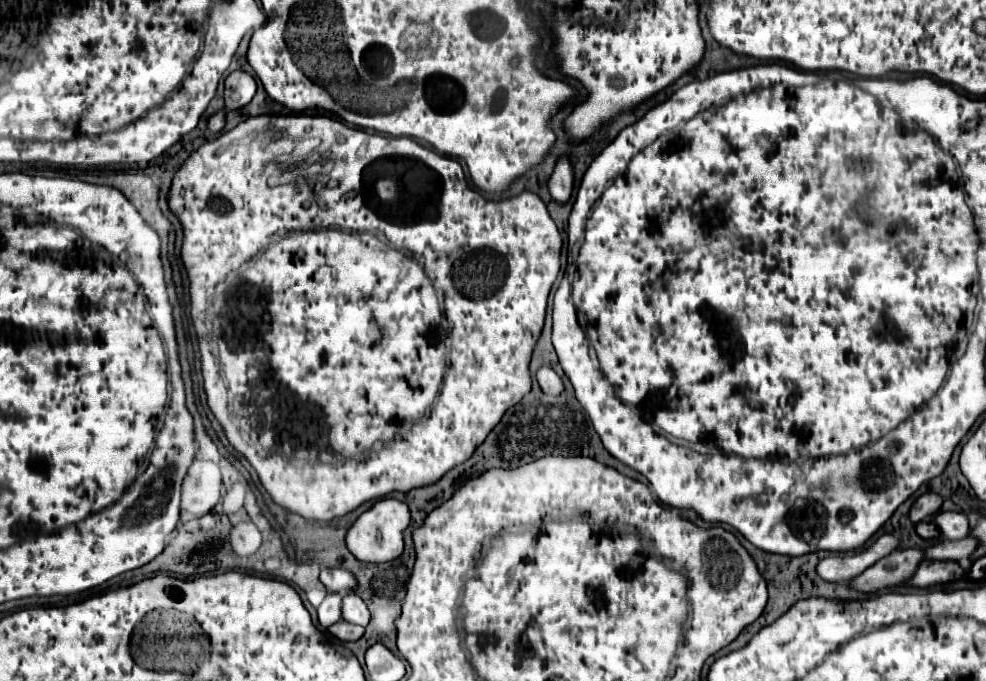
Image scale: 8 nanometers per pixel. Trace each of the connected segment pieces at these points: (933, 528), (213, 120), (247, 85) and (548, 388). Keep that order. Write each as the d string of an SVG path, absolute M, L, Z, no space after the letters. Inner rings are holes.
M930 520L916 524L916 532L918 532L922 538L926 538L926 540L932 540L932 538L938 538L938 536L940 536L938 526L936 526L934 522L930 522Z
M218 110L216 114L210 116L210 120L208 120L208 130L220 132L220 130L224 128L224 124L226 124L226 110Z
M242 70L232 72L224 82L224 102L228 110L246 106L256 94L256 80Z
M540 368L538 370L538 384L540 384L540 388L542 388L542 392L546 392L546 394L552 394L552 396L558 396L558 394L562 394L562 390L564 390L564 384L562 384L562 380L560 380L560 376L552 370L552 368Z

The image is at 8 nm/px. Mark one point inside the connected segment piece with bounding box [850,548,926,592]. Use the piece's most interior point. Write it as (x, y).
(899, 566)

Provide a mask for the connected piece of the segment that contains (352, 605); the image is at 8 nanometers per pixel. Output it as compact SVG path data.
M348 594L342 598L342 618L352 624L366 626L370 622L370 612L366 604L356 594Z

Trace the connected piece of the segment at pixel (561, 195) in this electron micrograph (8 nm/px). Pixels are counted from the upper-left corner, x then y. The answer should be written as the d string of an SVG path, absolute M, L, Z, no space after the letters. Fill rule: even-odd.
M562 156L558 158L556 166L554 166L554 172L548 180L548 188L550 188L550 194L554 200L558 202L566 202L572 194L572 186L574 186L574 170L572 170L572 162L568 156Z

